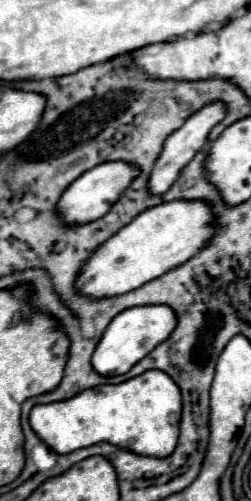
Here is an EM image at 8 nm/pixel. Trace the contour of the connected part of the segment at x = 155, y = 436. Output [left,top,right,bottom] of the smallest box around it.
[30,371,182,457]

